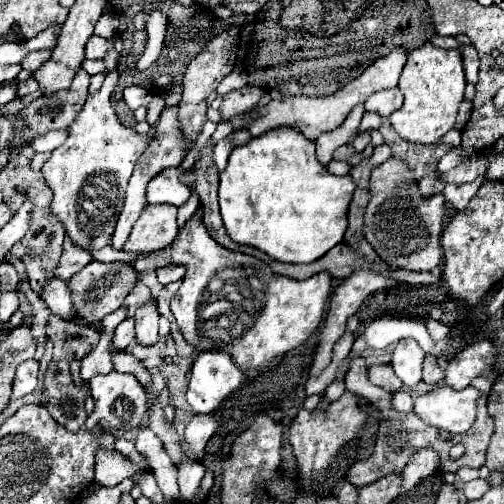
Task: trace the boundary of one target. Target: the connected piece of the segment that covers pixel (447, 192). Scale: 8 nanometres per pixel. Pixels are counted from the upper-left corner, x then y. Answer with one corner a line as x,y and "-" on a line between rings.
477,176
473,182
467,184
445,184
443,196
447,198
447,202
455,208
455,210
465,210
469,200
477,194
477,190
481,188
485,176

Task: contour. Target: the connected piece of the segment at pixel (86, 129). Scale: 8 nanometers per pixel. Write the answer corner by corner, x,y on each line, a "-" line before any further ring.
112,71
105,76
104,84
99,92
89,94
85,100
85,106
69,126
69,136
63,142
63,146
55,148
51,152
51,158
43,166
43,176
53,190
53,202
51,202
51,212
59,218
59,222
65,226
67,236
81,248
103,248
113,234
115,220
119,216
119,208
123,206
123,196
127,182
131,178
133,166
137,162
137,156
143,154
143,148
147,148
147,140
151,140
155,128
149,134
137,134
125,128
119,118
115,116
111,108
111,92
115,90
118,83
117,71

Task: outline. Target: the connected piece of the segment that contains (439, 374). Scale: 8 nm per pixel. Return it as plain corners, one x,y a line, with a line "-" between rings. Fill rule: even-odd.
427,354
423,360
423,380
425,382
439,382
441,378
443,378
443,370
439,366
439,358

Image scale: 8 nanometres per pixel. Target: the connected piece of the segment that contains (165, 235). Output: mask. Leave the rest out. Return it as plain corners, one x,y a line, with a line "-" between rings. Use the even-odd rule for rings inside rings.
147,204
135,222
123,250
125,252
155,252
175,240
179,232
177,208
171,204

